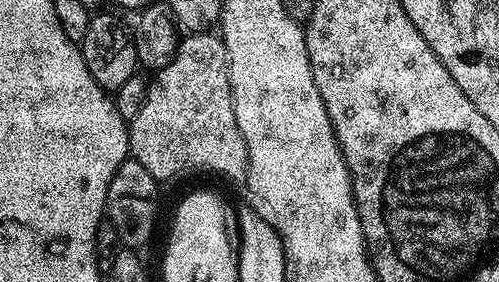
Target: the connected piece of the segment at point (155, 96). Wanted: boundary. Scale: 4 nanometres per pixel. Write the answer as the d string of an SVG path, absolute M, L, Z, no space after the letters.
M191 33L178 40L178 50L175 51L171 60L154 72L155 80L153 78L150 80L147 96L145 97L145 105L141 105L141 113L137 113L137 117L133 117L129 121L127 141L130 158L136 159L141 165L145 165L145 169L149 169L151 175L171 175L172 171L177 171L181 167L191 166L192 164L222 168L229 175L247 173L247 146L241 137L241 129L237 125L237 117L235 116L235 106L231 100L231 78L227 72L227 50L222 38L218 34L211 34L215 33Z

